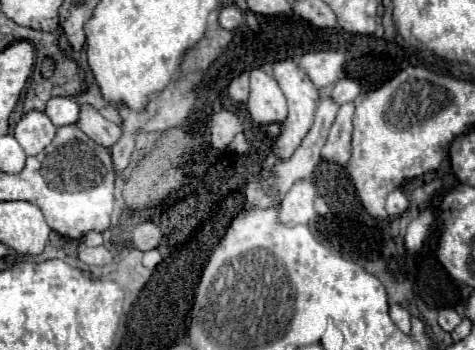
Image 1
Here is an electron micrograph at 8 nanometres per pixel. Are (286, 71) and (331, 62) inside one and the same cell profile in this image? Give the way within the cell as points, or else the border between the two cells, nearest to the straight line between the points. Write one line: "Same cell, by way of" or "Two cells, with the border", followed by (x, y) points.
Two cells, with the border (296, 60), (298, 68), (321, 91)

